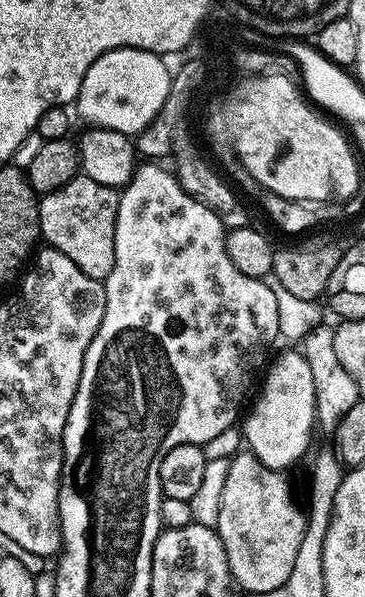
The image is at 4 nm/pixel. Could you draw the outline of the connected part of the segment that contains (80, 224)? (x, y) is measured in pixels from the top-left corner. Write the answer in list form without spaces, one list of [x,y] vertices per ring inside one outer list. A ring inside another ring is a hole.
[[[84,174],[75,175],[68,185],[56,189],[52,193],[41,196],[39,202],[39,229],[41,238],[49,246],[54,247],[64,257],[69,257],[80,269],[80,273],[88,273],[88,277],[105,281],[108,273],[112,273],[112,265],[116,265],[116,217],[118,216],[119,192],[108,185],[100,185],[100,181],[92,181]]]

